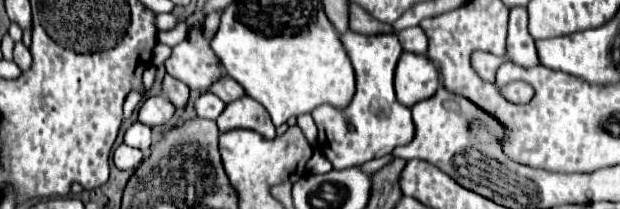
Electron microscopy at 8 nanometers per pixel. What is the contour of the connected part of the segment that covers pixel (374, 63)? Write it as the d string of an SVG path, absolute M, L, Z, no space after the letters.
M347 31L341 35L351 63L355 65L357 91L355 99L349 103L347 111L333 111L323 105L313 111L313 119L319 127L319 147L327 159L331 159L335 169L353 167L367 163L371 159L391 153L399 145L407 145L415 135L415 125L411 111L401 105L393 89L393 73L403 53L397 35L359 35Z

